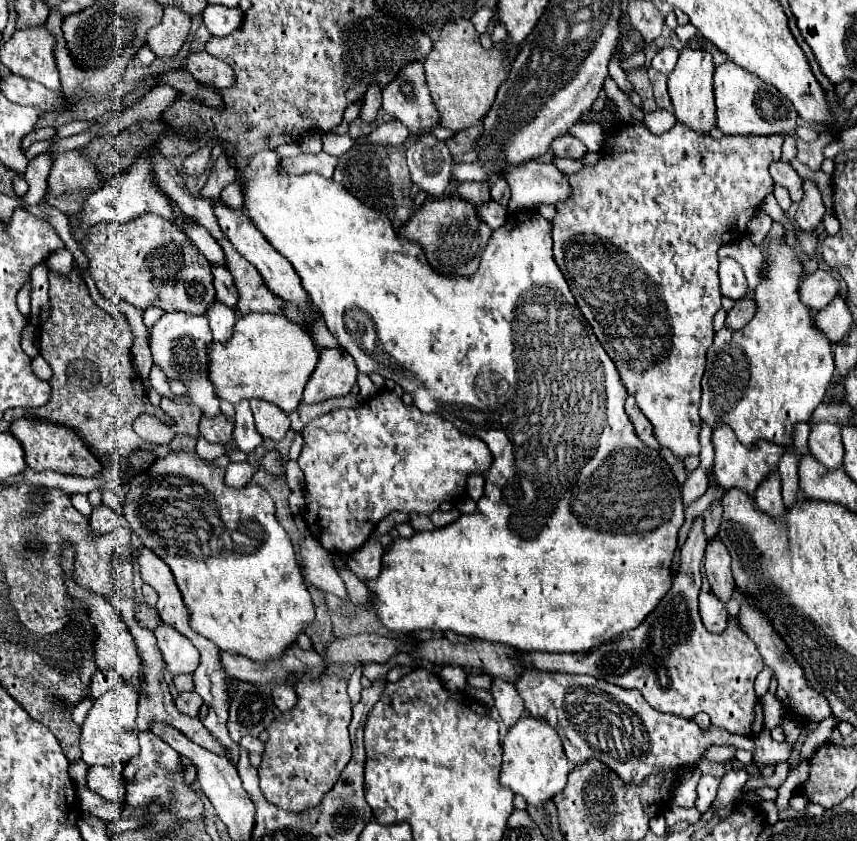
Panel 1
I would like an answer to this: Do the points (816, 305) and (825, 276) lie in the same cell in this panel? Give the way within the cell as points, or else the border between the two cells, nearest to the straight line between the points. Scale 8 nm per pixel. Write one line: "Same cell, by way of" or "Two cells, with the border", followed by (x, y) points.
Same cell, by way of (822, 286)

